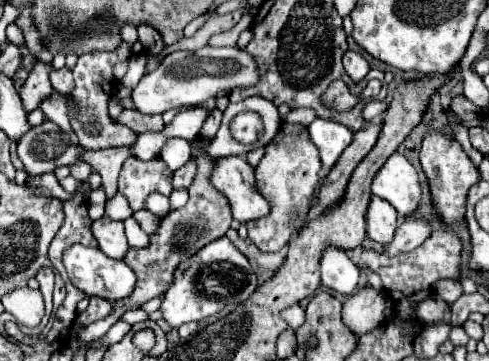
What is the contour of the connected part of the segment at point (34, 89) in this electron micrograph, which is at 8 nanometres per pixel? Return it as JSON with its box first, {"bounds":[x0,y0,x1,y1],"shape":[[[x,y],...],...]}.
{"bounds":[20,63,52,113],"shape":[[[36,63],[34,71],[30,73],[28,81],[24,83],[24,87],[20,89],[20,99],[22,99],[22,109],[28,113],[32,113],[34,109],[38,109],[40,101],[44,95],[48,95],[48,91],[52,91],[50,79],[48,79],[48,65]]]}

